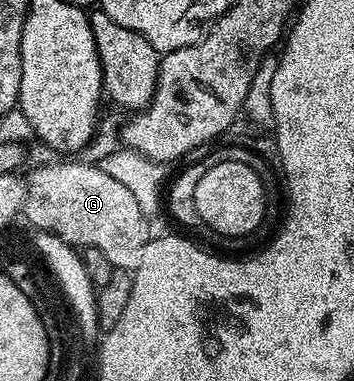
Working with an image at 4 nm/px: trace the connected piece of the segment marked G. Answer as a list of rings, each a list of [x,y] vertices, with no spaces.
[[[98,163],[92,164],[43,164],[40,168],[35,168],[31,172],[31,177],[26,177],[27,197],[23,199],[22,215],[27,216],[27,220],[32,229],[39,229],[45,232],[51,232],[57,235],[65,243],[74,246],[76,249],[96,248],[105,254],[105,258],[109,258],[112,268],[116,270],[134,270],[141,262],[141,254],[145,250],[149,233],[147,233],[148,217],[141,214],[141,206],[137,206],[137,201],[133,199],[133,194],[129,194],[129,190],[125,186],[121,186],[121,182],[117,182],[117,178],[109,178],[109,174],[105,174],[105,170],[99,168]]]

